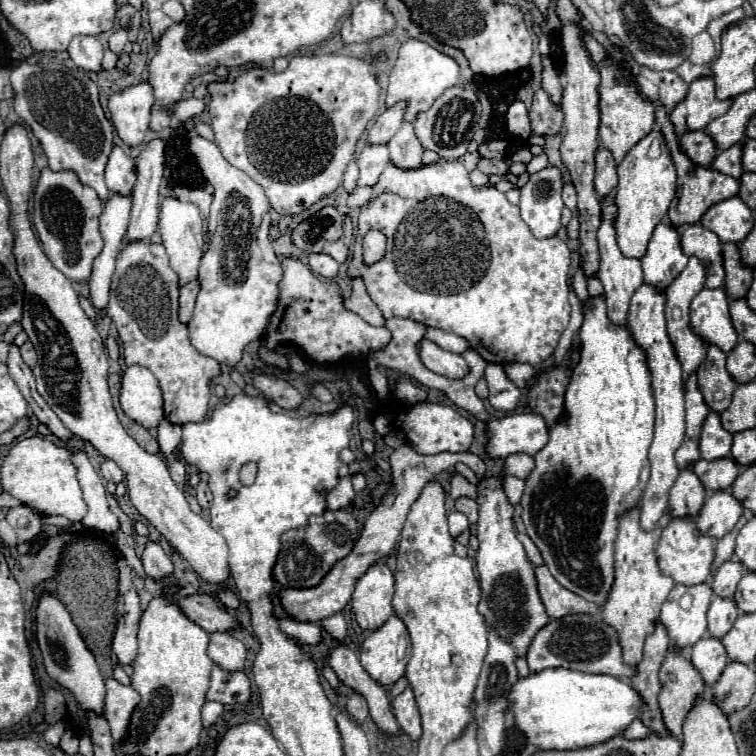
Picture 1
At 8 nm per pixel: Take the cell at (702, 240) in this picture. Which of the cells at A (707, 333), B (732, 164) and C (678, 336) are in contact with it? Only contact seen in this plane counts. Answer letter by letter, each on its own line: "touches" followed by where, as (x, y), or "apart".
A: touches (713, 288)
B: apart
C: touches (704, 268)

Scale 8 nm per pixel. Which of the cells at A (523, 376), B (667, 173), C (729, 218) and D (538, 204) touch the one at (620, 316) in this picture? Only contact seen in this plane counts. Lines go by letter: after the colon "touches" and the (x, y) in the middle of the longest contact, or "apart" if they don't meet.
A: apart
B: touches (615, 236)
C: apart
D: apart

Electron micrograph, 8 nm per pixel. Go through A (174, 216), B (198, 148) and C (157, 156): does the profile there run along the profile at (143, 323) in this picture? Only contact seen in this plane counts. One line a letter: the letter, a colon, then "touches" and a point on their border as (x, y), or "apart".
A: touches (169, 263)
B: touches (197, 350)
C: touches (139, 240)

